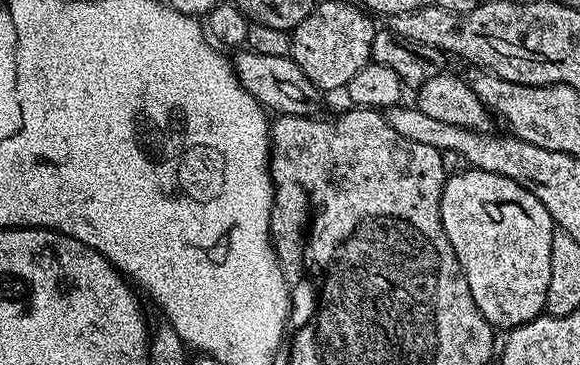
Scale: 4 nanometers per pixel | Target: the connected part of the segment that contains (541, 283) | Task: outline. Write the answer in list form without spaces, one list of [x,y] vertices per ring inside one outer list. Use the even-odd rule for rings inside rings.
[[[470,169],[445,178],[440,216],[446,237],[458,257],[458,265],[462,265],[470,285],[470,297],[474,297],[474,305],[478,305],[482,317],[486,317],[493,328],[521,327],[542,314],[549,306],[550,245],[554,224],[550,213],[546,213],[546,205],[542,205],[534,193],[522,189],[522,185],[518,185],[518,181],[510,181],[510,177]]]

